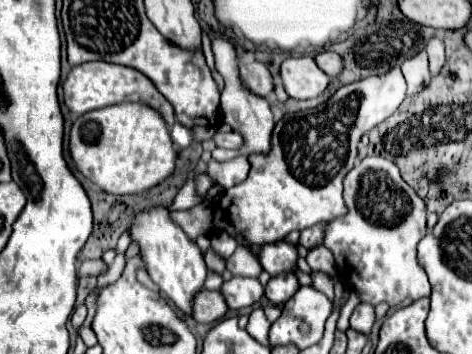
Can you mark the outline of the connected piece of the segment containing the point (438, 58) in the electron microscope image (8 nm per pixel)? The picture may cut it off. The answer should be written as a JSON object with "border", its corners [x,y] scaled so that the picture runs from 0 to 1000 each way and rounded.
{"border":[[[934,96],[917,102],[905,119],[905,153],[909,153],[909,192],[913,192],[913,203],[917,209],[930,209],[930,198],[943,181],[943,124],[939,124]]]}

